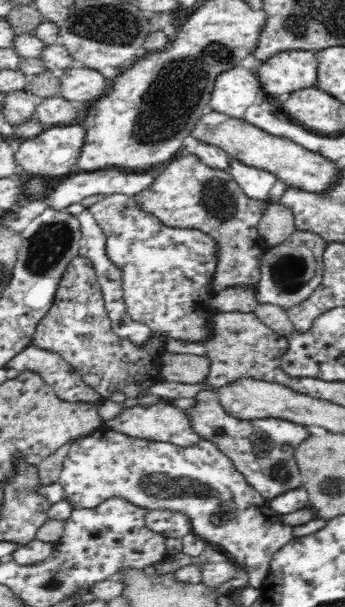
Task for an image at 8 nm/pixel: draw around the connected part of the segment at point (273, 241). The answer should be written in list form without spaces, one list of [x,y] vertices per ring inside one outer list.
[[[268,203],[262,219],[257,225],[260,239],[267,247],[282,244],[295,230],[295,219],[292,210],[279,203]]]

